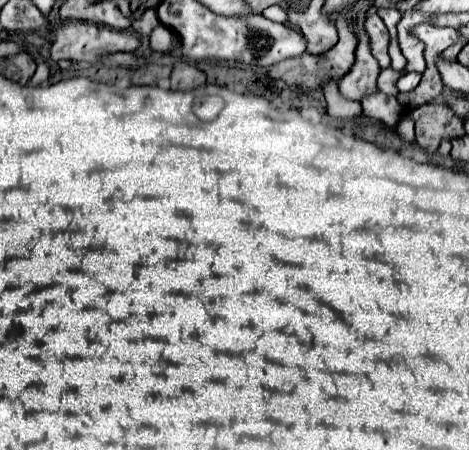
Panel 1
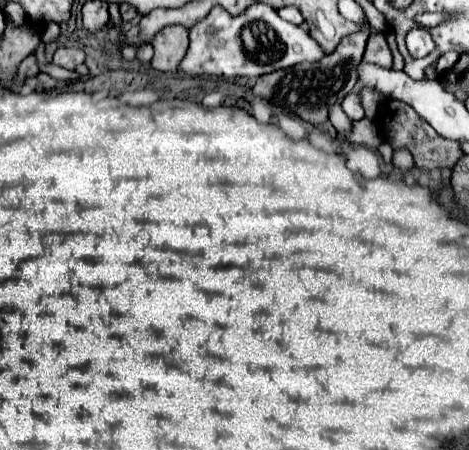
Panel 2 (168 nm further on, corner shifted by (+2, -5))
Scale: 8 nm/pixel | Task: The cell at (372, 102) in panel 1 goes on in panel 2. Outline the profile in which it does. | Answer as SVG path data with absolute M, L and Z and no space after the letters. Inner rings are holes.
M349 95L349 97L345 97L343 99L343 111L347 113L347 117L349 119L353 119L353 121L357 121L357 119L363 119L363 107L359 105L359 101L357 101L357 97L353 97L353 95Z

